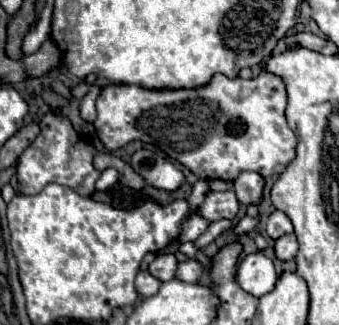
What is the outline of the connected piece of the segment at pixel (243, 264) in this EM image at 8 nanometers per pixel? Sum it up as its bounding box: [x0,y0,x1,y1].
[237,252,277,298]

